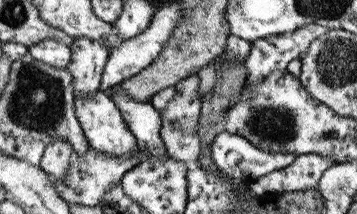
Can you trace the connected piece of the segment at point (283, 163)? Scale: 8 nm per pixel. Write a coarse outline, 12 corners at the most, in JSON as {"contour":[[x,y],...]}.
{"contour":[[225,131],[210,151],[219,170],[248,184],[289,166],[291,152],[265,152]]}

